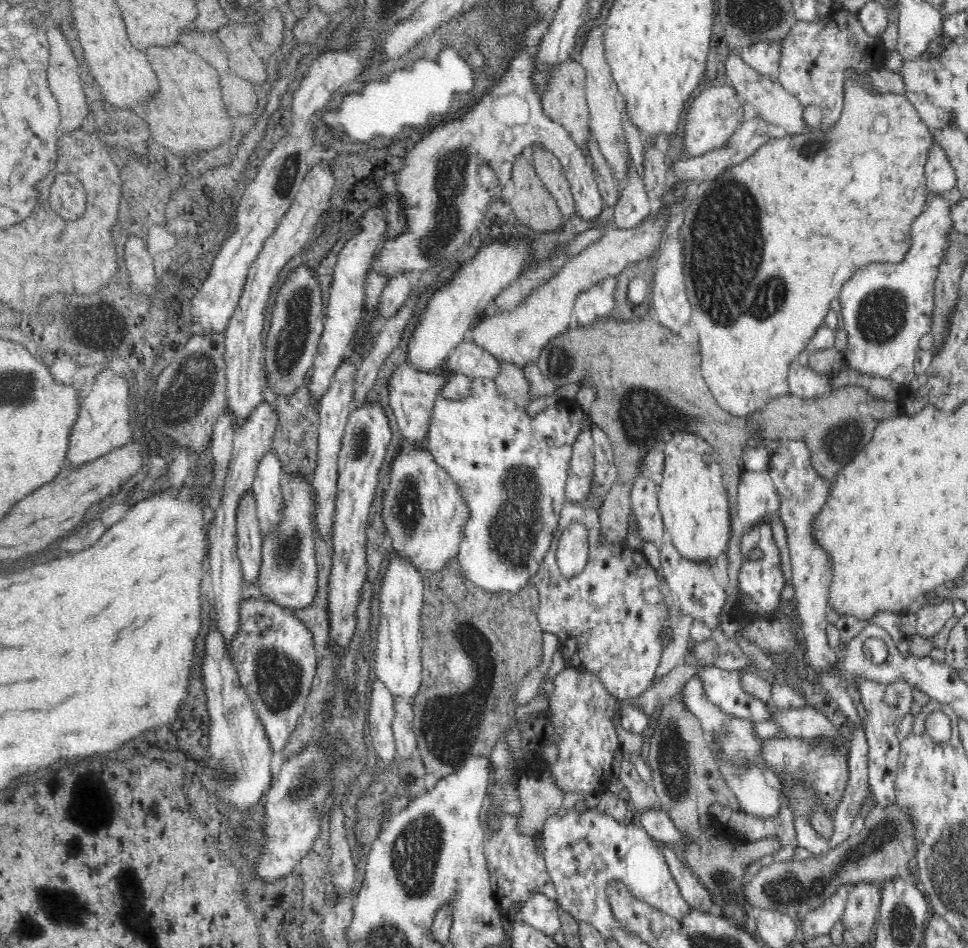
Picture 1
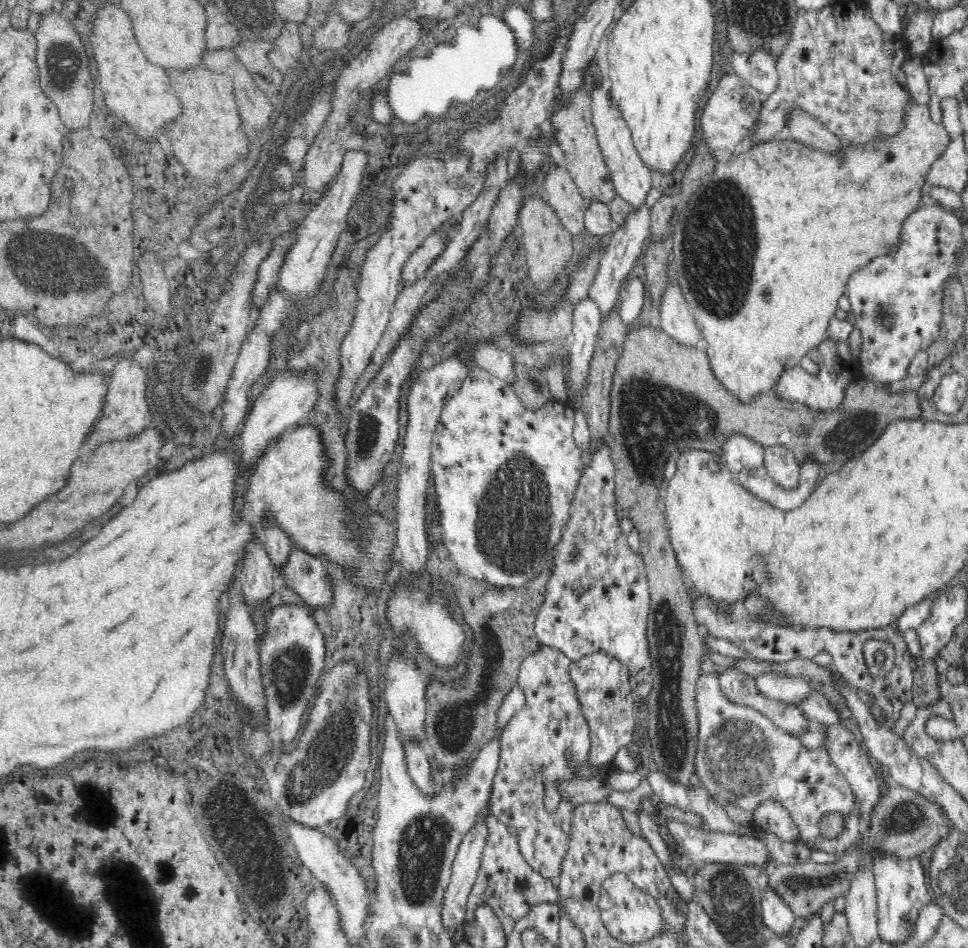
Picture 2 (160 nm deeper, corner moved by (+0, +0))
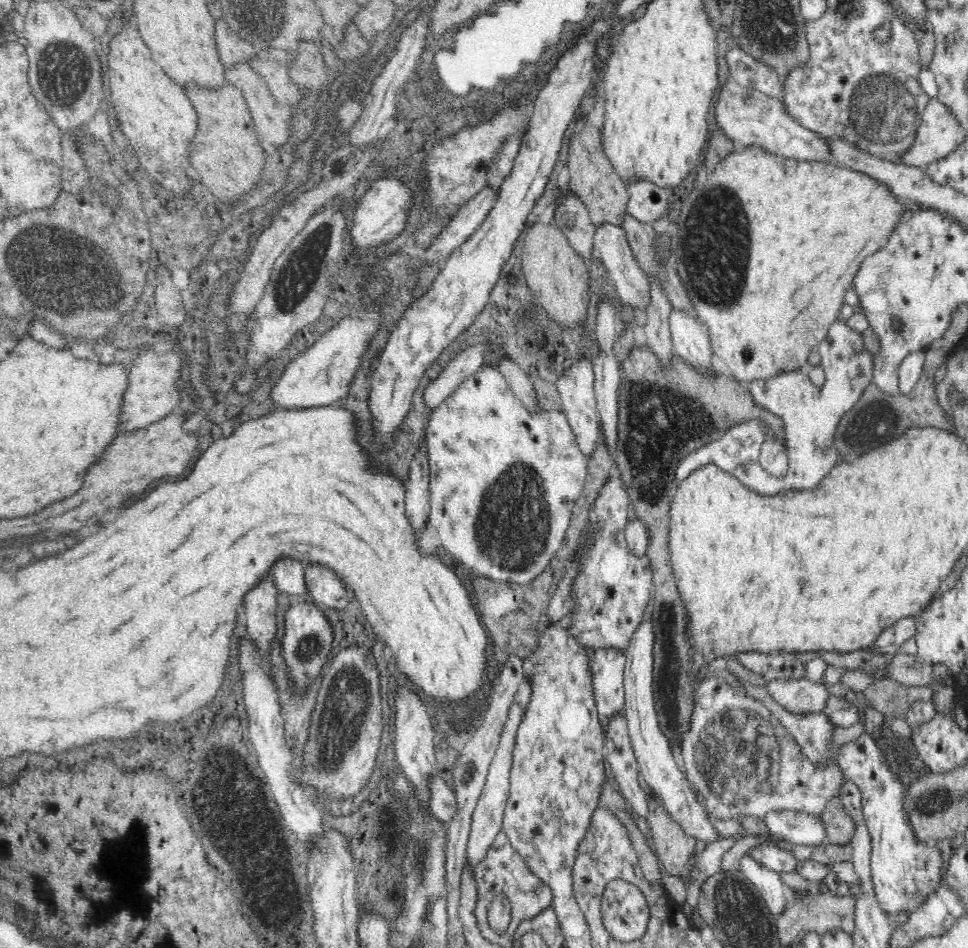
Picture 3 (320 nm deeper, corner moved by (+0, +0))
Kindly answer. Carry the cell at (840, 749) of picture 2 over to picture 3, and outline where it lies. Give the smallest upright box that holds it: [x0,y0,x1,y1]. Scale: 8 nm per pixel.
[837,733,942,918]

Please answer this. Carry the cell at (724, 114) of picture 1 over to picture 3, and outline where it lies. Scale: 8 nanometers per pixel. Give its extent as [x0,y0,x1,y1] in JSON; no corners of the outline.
[714,79,833,162]

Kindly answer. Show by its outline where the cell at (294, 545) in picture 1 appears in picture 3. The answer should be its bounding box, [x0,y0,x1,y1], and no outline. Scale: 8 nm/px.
[304,563,352,611]

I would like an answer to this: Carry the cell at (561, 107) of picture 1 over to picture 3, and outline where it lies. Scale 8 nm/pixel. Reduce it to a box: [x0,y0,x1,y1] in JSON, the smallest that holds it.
[569,123,628,227]

